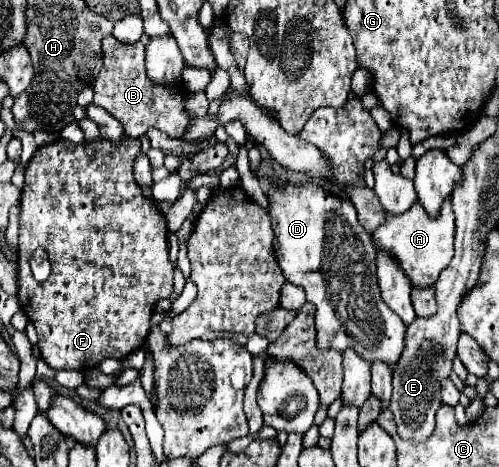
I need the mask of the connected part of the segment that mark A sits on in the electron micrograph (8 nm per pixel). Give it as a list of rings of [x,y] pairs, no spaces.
[[[445,199],[441,205],[439,217],[431,217],[419,201],[401,215],[385,213],[383,223],[373,233],[375,243],[381,249],[387,249],[395,255],[401,269],[405,269],[407,277],[411,279],[413,287],[427,287],[437,281],[437,275],[451,263],[453,259],[453,239],[455,239],[455,219],[451,209],[451,199]]]

